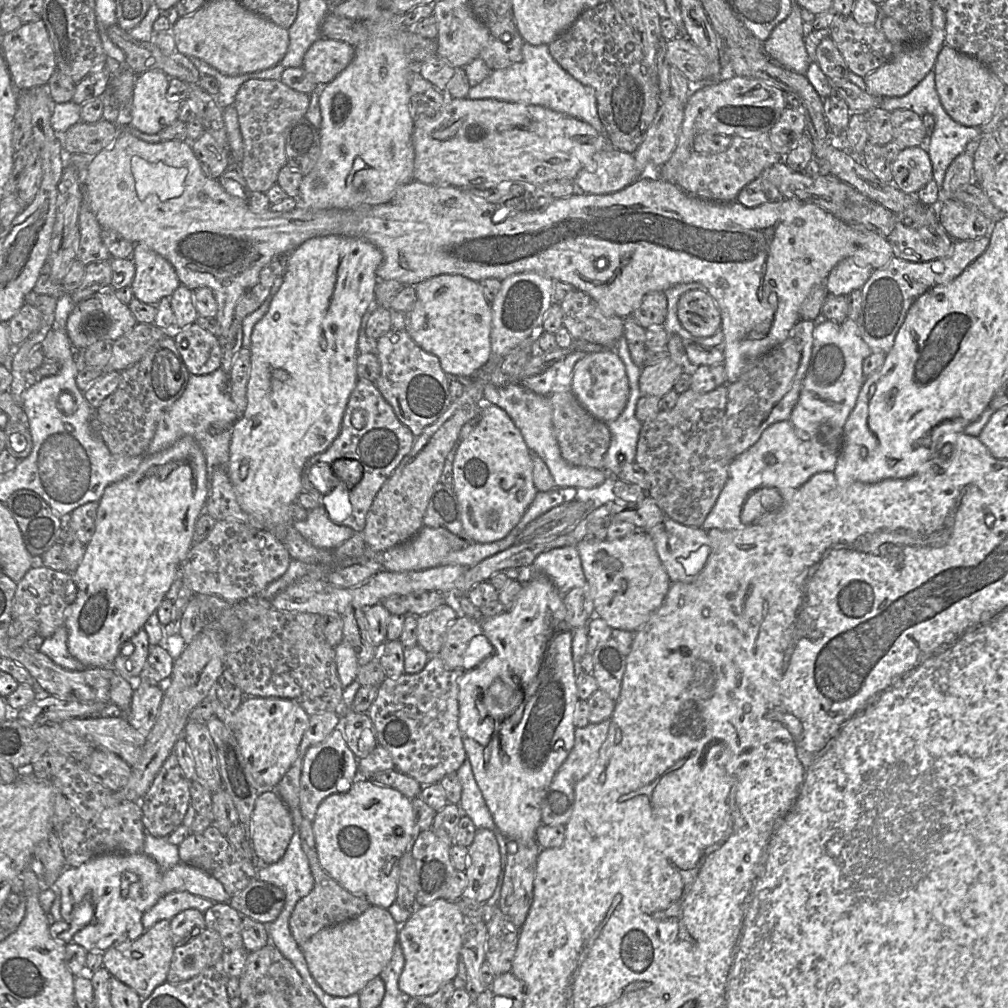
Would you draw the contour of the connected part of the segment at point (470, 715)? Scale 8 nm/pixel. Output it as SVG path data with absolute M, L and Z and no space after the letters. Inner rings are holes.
M536 575L529 582L523 584L523 588L511 609L493 617L483 617L479 608L475 607L467 595L458 598L463 609L463 614L475 619L481 625L483 635L491 644L491 653L475 667L464 671L458 678L458 727L460 730L463 746L467 758L471 764L474 778L481 790L483 799L492 815L495 825L500 832L510 840L533 840L536 839L536 831L541 824L541 803L547 793L548 787L554 775L569 755L574 745L575 726L573 714L578 701L576 677L572 660L572 628L566 621L566 607L561 594L550 579L544 575ZM495 679L502 679L505 683L515 688L509 703L505 706L499 705L488 693L488 688Z

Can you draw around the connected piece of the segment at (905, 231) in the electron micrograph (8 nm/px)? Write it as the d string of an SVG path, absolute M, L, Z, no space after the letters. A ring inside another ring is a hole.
M919 200L901 213L894 213L894 229L886 239L895 257L911 262L928 262L949 255L955 242L946 232L938 218L938 205L927 206Z

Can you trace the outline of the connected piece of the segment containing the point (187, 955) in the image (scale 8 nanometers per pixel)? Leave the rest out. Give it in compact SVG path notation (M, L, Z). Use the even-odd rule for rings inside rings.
M204 929L187 944L175 947L167 982L179 984L194 978L221 959L224 952L225 948L219 934Z

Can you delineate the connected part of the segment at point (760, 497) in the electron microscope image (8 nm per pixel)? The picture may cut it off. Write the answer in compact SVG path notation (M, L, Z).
M763 488L754 492L743 504L740 515L743 524L757 524L763 517L779 517L783 513L786 500L795 489Z

